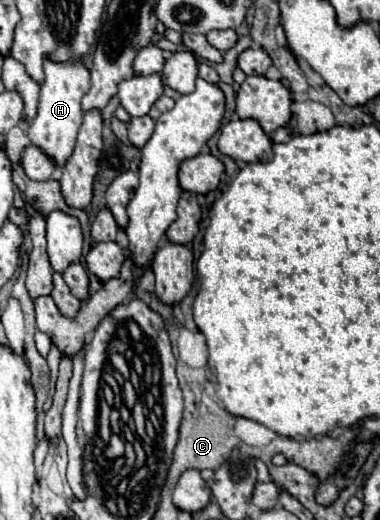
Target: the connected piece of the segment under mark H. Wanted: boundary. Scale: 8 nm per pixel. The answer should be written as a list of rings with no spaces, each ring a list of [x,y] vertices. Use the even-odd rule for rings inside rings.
[[[47,60],[43,68],[45,68],[45,80],[41,84],[39,108],[35,120],[27,130],[27,136],[33,146],[37,146],[59,168],[63,168],[69,156],[73,154],[77,132],[83,122],[81,98],[89,90],[89,70],[85,68],[83,62],[53,62],[53,60]]]

